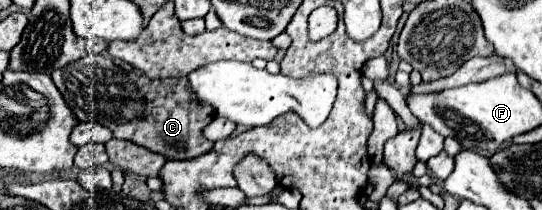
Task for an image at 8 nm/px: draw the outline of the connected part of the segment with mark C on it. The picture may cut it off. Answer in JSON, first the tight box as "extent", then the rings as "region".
{"extent":[52,55,214,159],"region":[[[86,55],[74,63],[68,63],[62,69],[56,69],[52,73],[52,81],[78,121],[98,121],[106,125],[118,139],[128,139],[136,145],[164,155],[166,159],[190,159],[212,149],[212,143],[208,139],[202,139],[200,131],[202,127],[206,127],[206,123],[212,121],[214,113],[210,111],[210,107],[198,107],[194,93],[186,87],[186,77],[148,79],[138,71],[126,71],[118,67],[112,59],[106,59],[104,55]]]}

